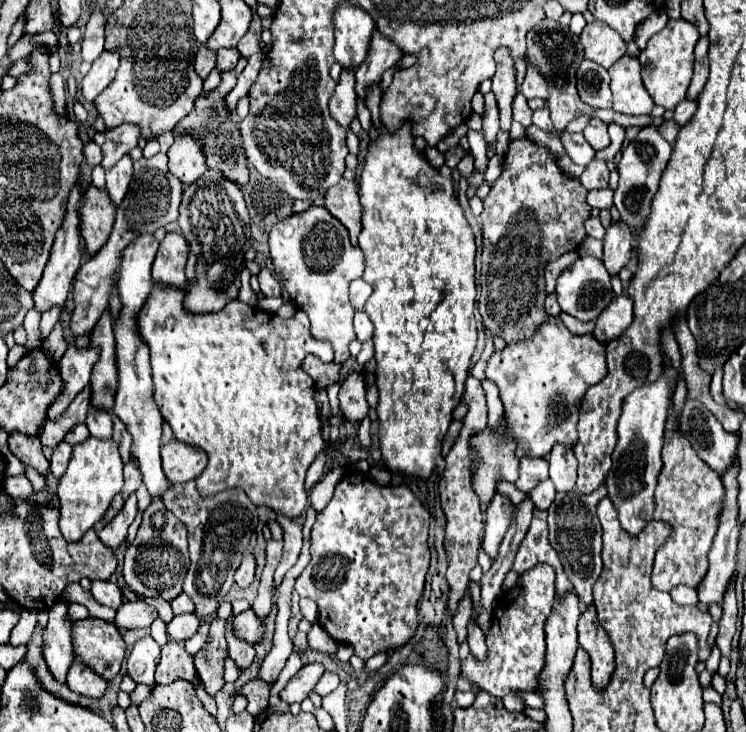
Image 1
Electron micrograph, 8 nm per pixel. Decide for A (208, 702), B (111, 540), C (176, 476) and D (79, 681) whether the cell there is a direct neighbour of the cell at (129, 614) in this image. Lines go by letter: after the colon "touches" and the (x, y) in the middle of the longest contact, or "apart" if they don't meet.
A: apart
B: apart
C: apart
D: apart

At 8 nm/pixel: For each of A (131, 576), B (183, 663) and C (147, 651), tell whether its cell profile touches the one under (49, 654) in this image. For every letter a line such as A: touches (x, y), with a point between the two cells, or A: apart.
A: apart
B: apart
C: apart

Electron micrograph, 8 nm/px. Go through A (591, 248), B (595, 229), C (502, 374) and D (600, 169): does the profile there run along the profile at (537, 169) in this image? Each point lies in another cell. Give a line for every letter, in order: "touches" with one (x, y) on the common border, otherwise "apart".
A: touches (581, 242)
B: touches (584, 225)
C: touches (533, 334)
D: touches (583, 184)

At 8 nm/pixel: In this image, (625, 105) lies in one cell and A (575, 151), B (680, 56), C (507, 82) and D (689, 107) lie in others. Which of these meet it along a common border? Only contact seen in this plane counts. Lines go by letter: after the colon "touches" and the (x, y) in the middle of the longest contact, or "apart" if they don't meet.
A: apart
B: touches (643, 84)
C: apart
D: apart

